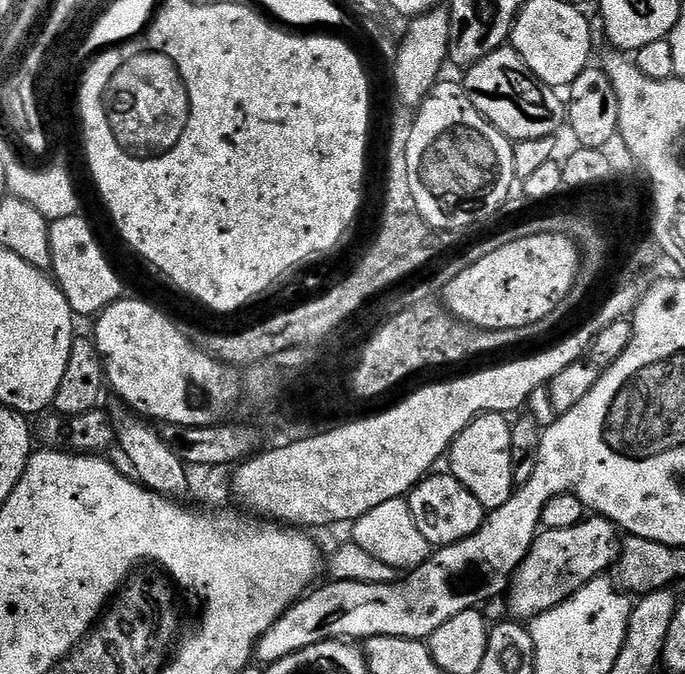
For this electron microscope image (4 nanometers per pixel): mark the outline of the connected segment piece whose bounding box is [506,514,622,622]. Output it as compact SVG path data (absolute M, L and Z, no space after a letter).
M589 515L578 522L578 526L570 526L566 530L541 531L510 581L506 612L520 622L530 622L535 616L549 612L590 581L605 575L619 560L621 551L621 533L604 516Z

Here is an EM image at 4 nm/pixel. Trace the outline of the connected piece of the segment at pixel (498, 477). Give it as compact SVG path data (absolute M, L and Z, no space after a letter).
M487 412L478 417L458 438L446 456L447 463L452 463L450 474L478 498L486 510L506 506L517 487L516 474L512 462L512 424L503 412Z

